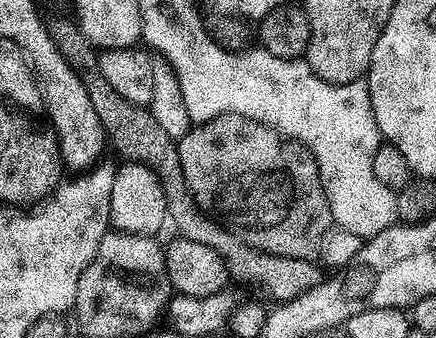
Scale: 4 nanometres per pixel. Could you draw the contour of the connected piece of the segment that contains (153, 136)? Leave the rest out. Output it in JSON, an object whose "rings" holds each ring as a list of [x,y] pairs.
{"rings":[[[72,16],[48,18],[47,24],[55,47],[59,47],[59,55],[67,59],[71,71],[75,71],[75,75],[79,75],[79,79],[87,87],[87,95],[95,107],[95,115],[99,115],[99,123],[103,127],[111,149],[114,149],[126,162],[145,165],[151,171],[155,171],[163,187],[168,220],[177,228],[176,232],[180,236],[195,239],[195,243],[203,243],[211,247],[211,251],[219,251],[234,282],[254,281],[271,293],[274,297],[272,300],[277,303],[294,301],[296,297],[321,282],[323,273],[316,269],[313,261],[262,253],[260,249],[248,245],[238,233],[226,229],[216,217],[210,217],[204,209],[201,209],[187,187],[187,179],[179,163],[177,141],[161,126],[160,119],[152,113],[154,110],[131,103],[131,99],[123,99],[123,95],[119,95],[119,91],[115,91],[115,87],[111,87],[107,79],[103,79],[103,71],[99,67],[99,50],[87,39],[87,35],[83,35],[83,31]]]}

